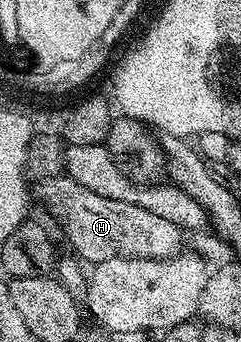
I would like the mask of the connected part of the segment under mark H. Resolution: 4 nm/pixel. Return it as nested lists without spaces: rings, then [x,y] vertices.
[[[62,173],[56,179],[43,179],[36,184],[35,199],[53,214],[69,243],[89,262],[96,265],[108,259],[172,259],[182,250],[182,228],[155,213],[147,213],[134,203],[111,201],[99,197],[91,189],[83,189],[75,180]]]

